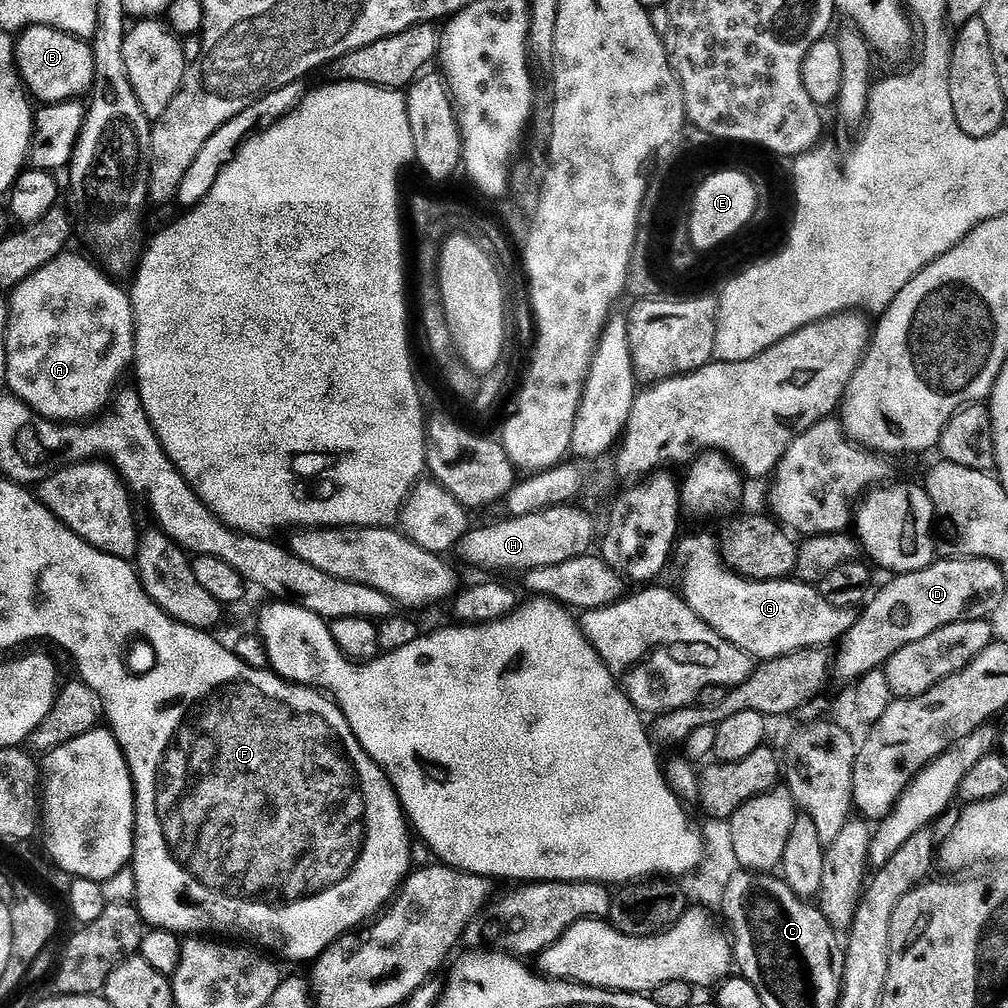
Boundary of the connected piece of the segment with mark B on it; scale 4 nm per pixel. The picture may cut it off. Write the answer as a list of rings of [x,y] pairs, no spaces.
[[[36,25],[25,29],[14,46],[14,60],[23,85],[40,100],[51,106],[77,99],[94,84],[95,62],[92,46],[79,37],[56,28]]]

